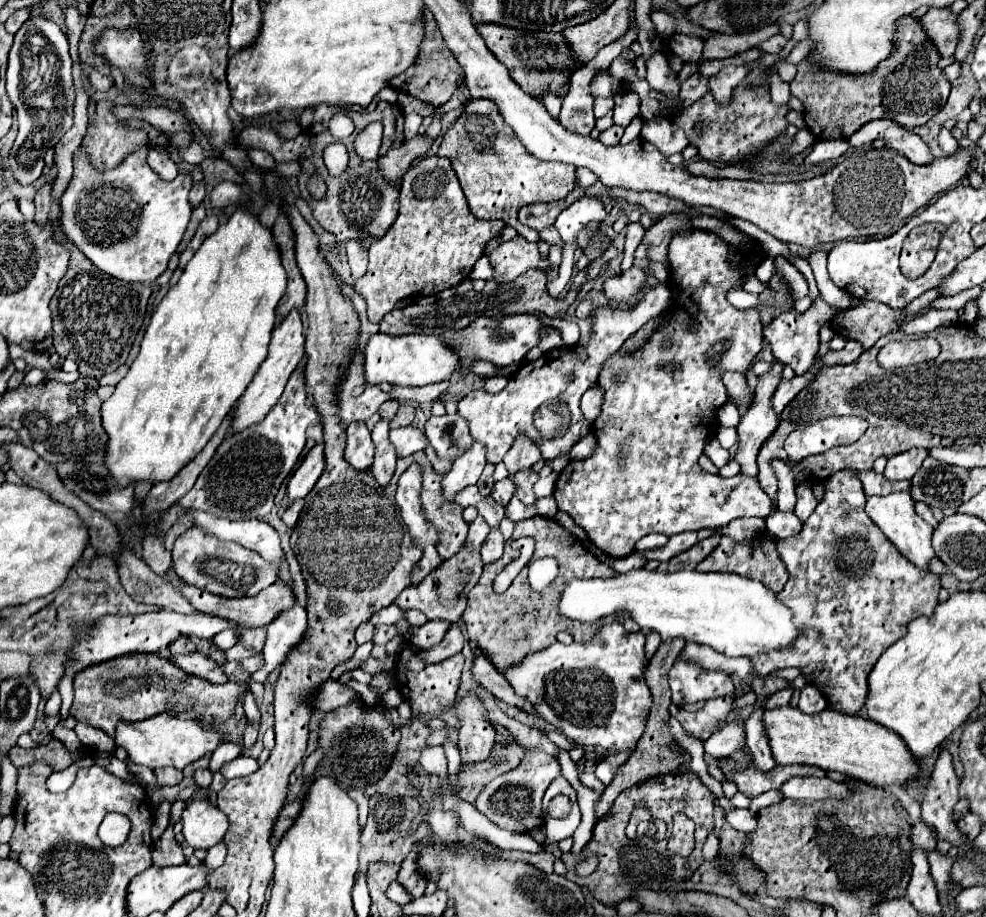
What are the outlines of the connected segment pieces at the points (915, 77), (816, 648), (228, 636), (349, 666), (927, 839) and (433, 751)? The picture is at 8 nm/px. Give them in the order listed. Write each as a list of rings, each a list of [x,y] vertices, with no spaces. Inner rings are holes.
[[[913,16],[897,20],[893,54],[867,76],[819,68],[805,58],[797,64],[797,76],[791,80],[791,94],[803,102],[805,124],[817,140],[849,140],[863,124],[877,118],[889,118],[907,128],[923,126],[945,106],[949,90],[949,80],[937,68],[937,50]]]
[[[853,468],[837,470],[837,472],[833,472],[833,474],[823,482],[823,486],[825,486],[825,496],[823,496],[823,500],[817,504],[817,508],[813,510],[813,514],[807,518],[807,522],[803,524],[801,532],[795,534],[795,536],[791,536],[791,538],[785,538],[785,540],[775,540],[775,542],[777,542],[779,556],[781,556],[781,560],[785,562],[785,566],[787,566],[787,570],[789,570],[789,580],[787,580],[785,588],[777,594],[777,598],[779,598],[785,606],[793,608],[793,612],[795,612],[797,620],[801,620],[805,632],[803,632],[801,638],[797,638],[797,642],[793,642],[789,648],[783,648],[781,652],[769,652],[769,654],[765,654],[765,656],[755,656],[755,658],[753,658],[753,668],[757,668],[757,672],[761,672],[761,674],[765,676],[765,674],[773,672],[775,668],[799,666],[799,668],[803,670],[803,674],[809,674],[809,676],[811,676],[811,682],[813,682],[813,684],[821,684],[821,688],[825,688],[825,692],[829,692],[829,700],[833,700],[833,704],[831,704],[833,710],[839,710],[839,712],[845,712],[845,714],[857,714],[857,712],[863,708],[865,700],[867,700],[867,692],[869,692],[869,688],[867,688],[867,676],[869,676],[873,664],[877,662],[877,658],[879,658],[893,642],[897,642],[899,638],[903,638],[903,636],[907,634],[907,624],[909,624],[911,620],[915,620],[915,618],[920,616],[931,616],[933,614],[936,606],[939,604],[938,590],[941,588],[941,584],[938,575],[919,570],[919,568],[917,568],[915,564],[911,564],[905,556],[901,556],[901,552],[897,552],[897,548],[893,548],[893,544],[887,540],[887,536],[869,520],[869,516],[867,516],[865,510],[863,510],[863,506],[865,506],[865,492],[863,492],[861,480],[857,480],[857,470],[853,470]]]
[[[225,630],[225,632],[219,632],[217,636],[213,636],[213,644],[219,648],[219,650],[227,650],[231,646],[237,644],[237,636],[233,636],[233,632]]]
[[[369,641],[363,645],[358,646],[355,654],[348,661],[337,665],[330,674],[331,680],[337,680],[345,671],[353,671],[370,656],[373,649],[373,642]]]
[[[919,822],[919,824],[913,826],[913,830],[911,830],[911,842],[913,842],[913,846],[923,848],[927,854],[931,850],[935,850],[935,846],[937,846],[933,830],[927,824],[923,824],[923,822]]]
[[[429,746],[421,752],[419,763],[425,771],[438,775],[442,783],[439,786],[439,792],[444,792],[447,788],[447,760],[444,750],[441,746]]]

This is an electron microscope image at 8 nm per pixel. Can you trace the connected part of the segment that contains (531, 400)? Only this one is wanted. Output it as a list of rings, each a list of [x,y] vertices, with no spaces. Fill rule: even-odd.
[[[663,282],[655,284],[645,292],[639,304],[631,310],[609,310],[609,308],[597,310],[593,318],[591,342],[587,346],[579,346],[579,348],[563,346],[563,348],[549,350],[541,358],[533,362],[525,362],[509,378],[509,384],[505,386],[505,390],[497,394],[489,394],[487,390],[479,388],[469,392],[465,398],[461,398],[457,412],[469,422],[469,432],[473,440],[487,446],[487,460],[493,464],[501,462],[517,434],[527,434],[529,438],[533,438],[533,442],[537,442],[537,446],[541,448],[541,454],[545,460],[569,452],[579,442],[579,430],[587,428],[587,420],[580,409],[581,397],[587,389],[597,383],[600,370],[607,362],[607,358],[615,354],[617,348],[621,348],[621,344],[633,332],[637,332],[637,328],[641,328],[649,318],[661,316],[663,312],[669,312],[669,310],[673,310],[671,288],[663,286]],[[549,400],[561,400],[571,412],[571,424],[567,432],[559,438],[541,436],[541,432],[533,424],[537,408]]]

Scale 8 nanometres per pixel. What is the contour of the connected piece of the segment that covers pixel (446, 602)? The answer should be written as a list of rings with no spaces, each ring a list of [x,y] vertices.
[[[461,548],[461,552],[457,552],[457,556],[445,560],[437,570],[433,570],[421,584],[417,584],[415,588],[409,586],[401,592],[401,596],[397,596],[395,604],[399,604],[399,608],[405,610],[419,610],[423,612],[429,620],[445,620],[445,622],[457,622],[465,610],[467,604],[467,592],[477,584],[479,576],[483,572],[483,564],[479,558],[479,552],[469,552],[465,548]]]

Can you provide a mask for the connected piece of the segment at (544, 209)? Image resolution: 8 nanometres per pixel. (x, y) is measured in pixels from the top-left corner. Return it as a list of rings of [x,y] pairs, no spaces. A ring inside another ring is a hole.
[[[575,184],[575,188],[569,192],[569,196],[565,196],[563,200],[557,202],[545,202],[545,204],[529,204],[525,208],[519,210],[519,222],[541,232],[545,228],[551,228],[555,224],[555,218],[569,208],[575,200],[585,196],[585,188],[581,188],[579,184]]]

